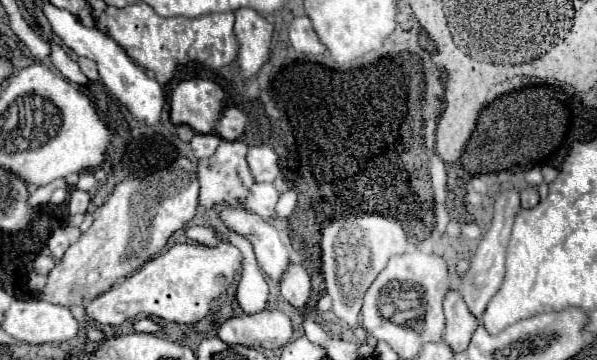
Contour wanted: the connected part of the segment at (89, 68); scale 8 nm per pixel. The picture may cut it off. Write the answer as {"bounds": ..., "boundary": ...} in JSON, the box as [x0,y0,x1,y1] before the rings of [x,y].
{"bounds":[77,57,99,81],"boundary":[[[79,57],[77,63],[81,65],[81,71],[87,75],[87,79],[91,79],[91,81],[97,81],[97,79],[99,79],[99,73],[97,73],[97,65],[95,65],[95,61],[91,61],[91,59],[87,59],[87,57]]]}

